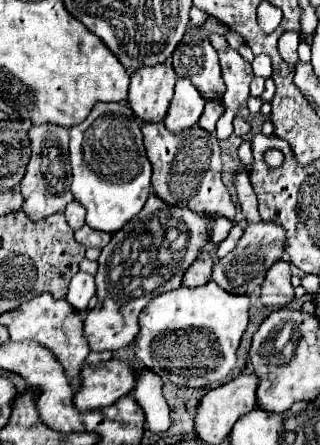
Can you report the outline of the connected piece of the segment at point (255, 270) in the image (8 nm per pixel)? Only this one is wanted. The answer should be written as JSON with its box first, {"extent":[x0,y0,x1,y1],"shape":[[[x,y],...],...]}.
{"extent":[212,222,284,294],"shape":[[[258,222],[258,224],[248,224],[244,234],[240,236],[236,248],[218,260],[212,268],[212,280],[224,288],[228,294],[252,294],[264,280],[266,272],[270,266],[280,260],[284,254],[284,230],[278,224],[272,222]]]}

